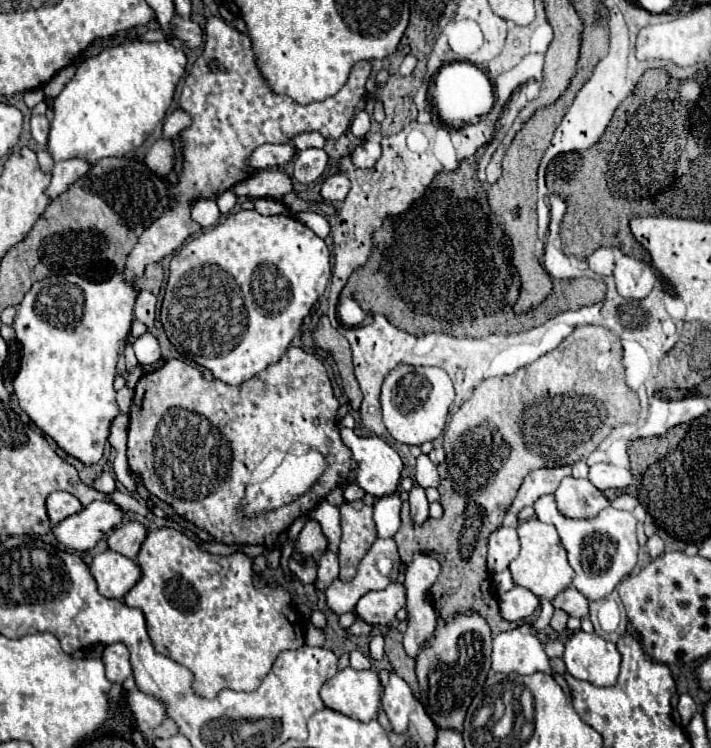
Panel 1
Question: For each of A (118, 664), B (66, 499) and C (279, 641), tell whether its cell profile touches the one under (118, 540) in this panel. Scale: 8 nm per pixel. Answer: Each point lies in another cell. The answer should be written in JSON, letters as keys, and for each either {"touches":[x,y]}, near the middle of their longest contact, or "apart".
{"A":"apart","B":"apart","C":{"touches":[140,545]}}

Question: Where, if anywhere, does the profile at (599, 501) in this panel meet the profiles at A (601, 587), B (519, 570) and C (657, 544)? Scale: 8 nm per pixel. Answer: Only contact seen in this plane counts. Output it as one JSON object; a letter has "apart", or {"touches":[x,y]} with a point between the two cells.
{"A":{"touches":[574,516]},"B":"apart","C":"apart"}

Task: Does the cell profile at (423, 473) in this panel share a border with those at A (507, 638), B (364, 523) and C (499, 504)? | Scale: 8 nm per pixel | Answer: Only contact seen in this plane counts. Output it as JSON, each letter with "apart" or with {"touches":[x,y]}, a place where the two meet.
{"A":"apart","B":"apart","C":{"touches":[439,476]}}

